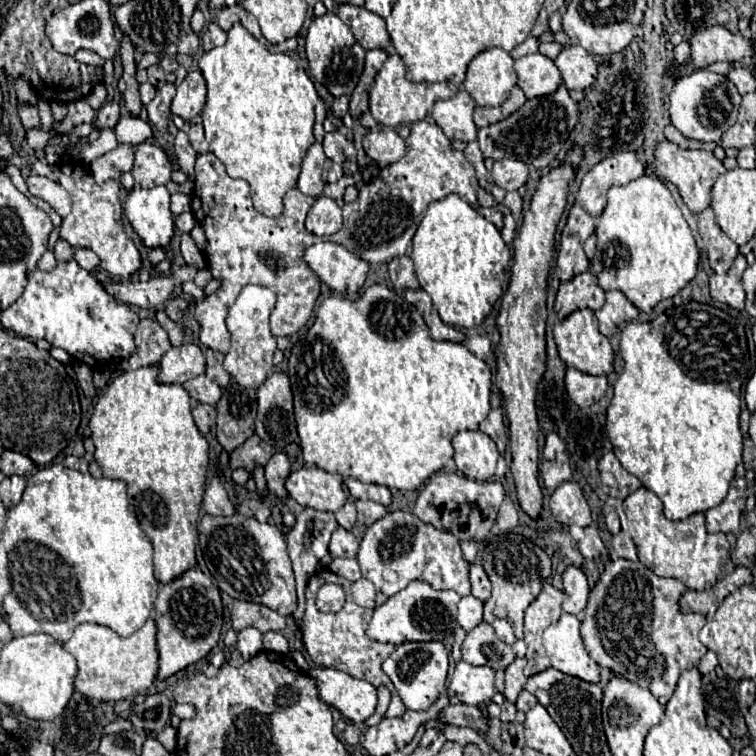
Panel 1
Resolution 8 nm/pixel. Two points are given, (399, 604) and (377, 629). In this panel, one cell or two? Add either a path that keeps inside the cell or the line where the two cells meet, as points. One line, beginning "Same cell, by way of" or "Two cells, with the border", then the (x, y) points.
Same cell, by way of (385, 614)

